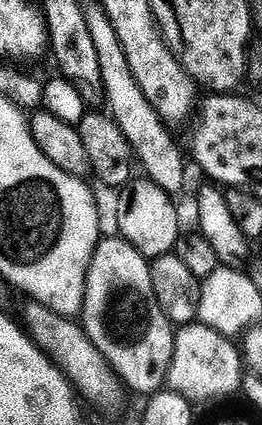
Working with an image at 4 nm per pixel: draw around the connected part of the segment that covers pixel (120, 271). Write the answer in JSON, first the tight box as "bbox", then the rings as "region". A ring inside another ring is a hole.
{"bbox":[81,236,176,395],"region":[[[114,236],[108,241],[107,238],[100,240],[95,246],[95,254],[91,256],[91,265],[87,269],[87,290],[83,296],[81,324],[89,339],[93,339],[97,351],[105,355],[119,380],[130,392],[132,389],[135,393],[154,395],[167,385],[167,372],[173,359],[176,330],[157,303],[148,258],[137,252],[128,241],[124,241],[122,236]]]}

